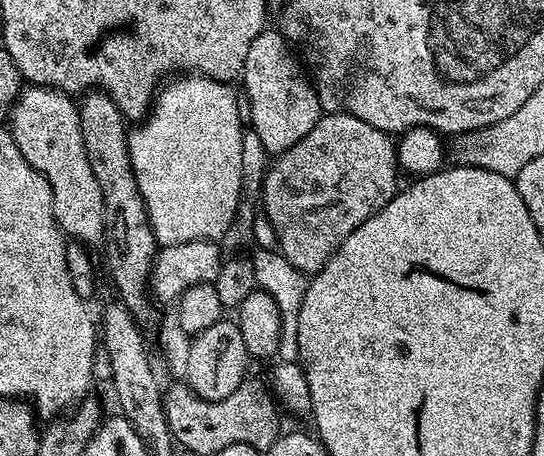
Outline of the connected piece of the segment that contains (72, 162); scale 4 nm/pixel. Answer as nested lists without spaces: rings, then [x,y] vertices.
[[[40,84],[21,87],[20,96],[12,104],[10,131],[18,150],[22,150],[22,158],[46,178],[52,191],[54,218],[65,237],[85,246],[103,245],[102,189],[98,187],[98,178],[94,178],[90,158],[86,158],[77,101],[56,88],[44,88]]]

